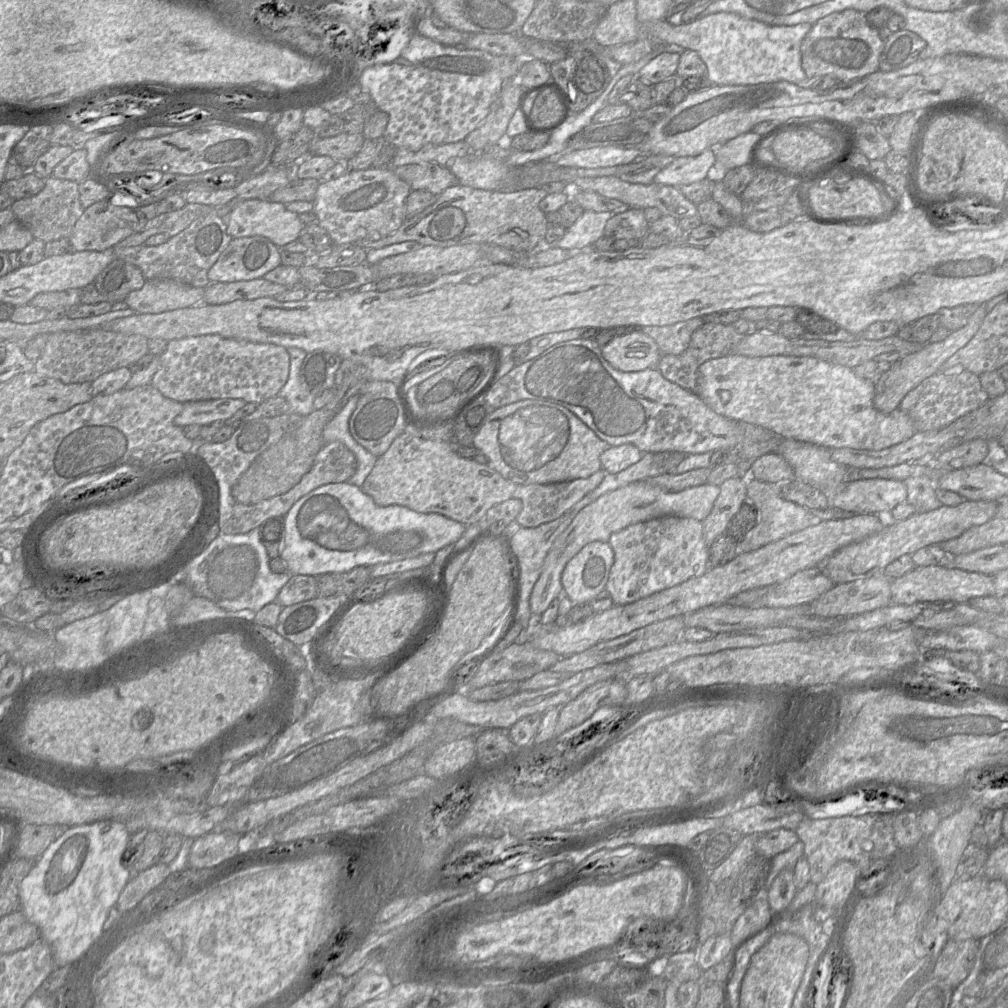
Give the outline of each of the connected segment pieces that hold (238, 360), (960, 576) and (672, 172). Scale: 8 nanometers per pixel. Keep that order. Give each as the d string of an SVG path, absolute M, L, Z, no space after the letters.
M201 335L168 341L151 384L180 403L231 398L258 405L278 394L288 380L289 368L289 354L283 346Z
M945 565L915 566L910 572L892 579L891 603L913 605L915 603L966 603L975 597L994 595L992 575L970 572Z
M707 148L697 156L677 157L660 169L654 182L679 187L706 179L715 171L716 149Z

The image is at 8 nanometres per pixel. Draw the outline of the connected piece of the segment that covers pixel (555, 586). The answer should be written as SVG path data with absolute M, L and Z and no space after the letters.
M635 481L608 492L585 506L578 512L565 531L556 538L545 558L541 574L530 597L530 609L533 617L539 617L553 599L563 593L562 572L566 564L585 545L594 541L608 542L613 533L630 525L667 516L693 518L702 522L711 512L719 492L719 486L709 483L679 492L671 492L650 485L645 481Z

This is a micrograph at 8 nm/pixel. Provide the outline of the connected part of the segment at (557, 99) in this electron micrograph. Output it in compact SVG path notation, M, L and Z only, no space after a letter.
M552 88L544 89L537 94L531 107L533 97L534 92L527 97L524 104L524 111L529 114L531 122L537 127L555 127L565 112L560 95Z

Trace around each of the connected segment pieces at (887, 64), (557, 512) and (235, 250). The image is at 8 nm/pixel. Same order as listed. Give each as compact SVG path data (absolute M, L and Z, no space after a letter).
M910 30L891 33L879 58L879 71L892 72L917 61L926 42Z
M600 469L588 478L575 479L552 484L520 484L517 485L513 498L522 502L522 509L515 521L526 528L534 528L559 518L585 495L597 488L605 477L606 471Z
M263 236L233 238L208 271L210 283L246 281L263 276L281 265L281 249Z

